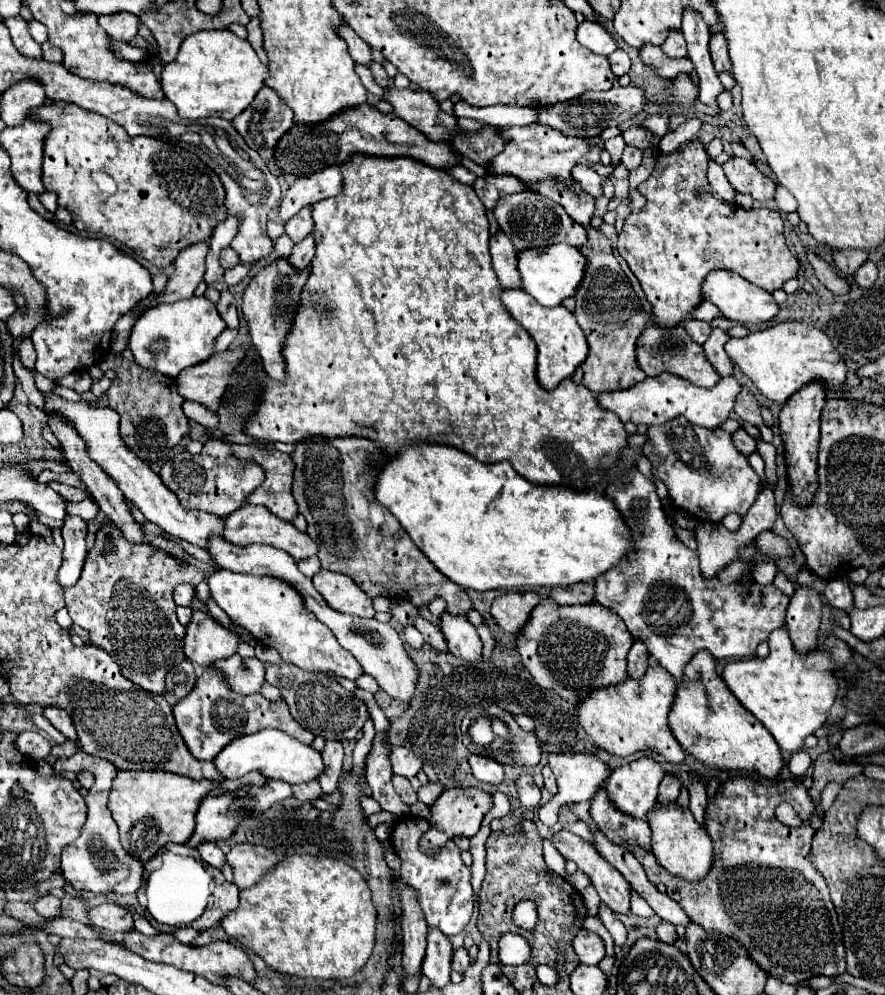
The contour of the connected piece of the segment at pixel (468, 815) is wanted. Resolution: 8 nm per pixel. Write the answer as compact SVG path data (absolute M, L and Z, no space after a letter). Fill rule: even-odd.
M451 788L443 790L443 794L431 804L431 818L429 818L429 830L423 834L423 848L435 850L435 846L443 846L447 840L455 836L471 838L477 834L481 820L485 812L491 810L491 796L483 792L481 788Z

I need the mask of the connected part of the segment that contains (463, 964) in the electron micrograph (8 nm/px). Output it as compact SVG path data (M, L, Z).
M457 948L455 952L453 952L453 960L451 960L451 966L453 966L453 970L457 970L457 972L465 972L467 968L469 968L469 952L465 950L465 948Z

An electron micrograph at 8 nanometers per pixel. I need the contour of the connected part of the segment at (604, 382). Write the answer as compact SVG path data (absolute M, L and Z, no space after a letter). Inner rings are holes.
M587 226L587 232L589 240L581 246L581 252L589 260L589 264L583 286L579 286L579 294L575 294L575 318L587 336L589 356L583 366L575 370L571 380L575 384L583 384L593 394L601 394L625 390L645 380L643 370L639 370L635 362L635 342L643 328L649 324L649 316L643 312L625 272L613 256L611 240L597 228Z

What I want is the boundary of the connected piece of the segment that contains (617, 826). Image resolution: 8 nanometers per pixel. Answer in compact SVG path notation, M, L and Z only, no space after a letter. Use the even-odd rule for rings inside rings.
M601 786L591 798L591 816L595 818L595 822L599 822L599 830L603 830L603 834L607 834L607 838L611 838L615 844L625 848L629 844L649 846L651 844L649 824L641 818L623 814L607 796L609 794L605 786Z

